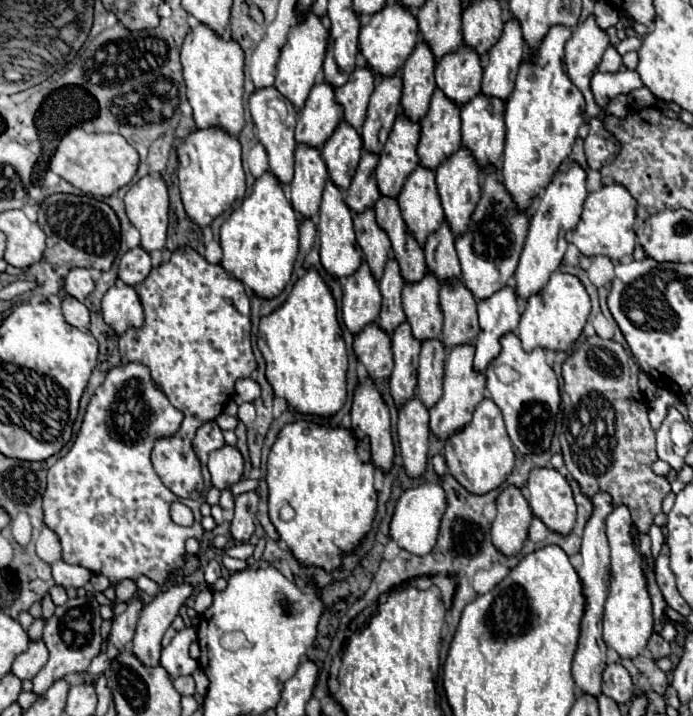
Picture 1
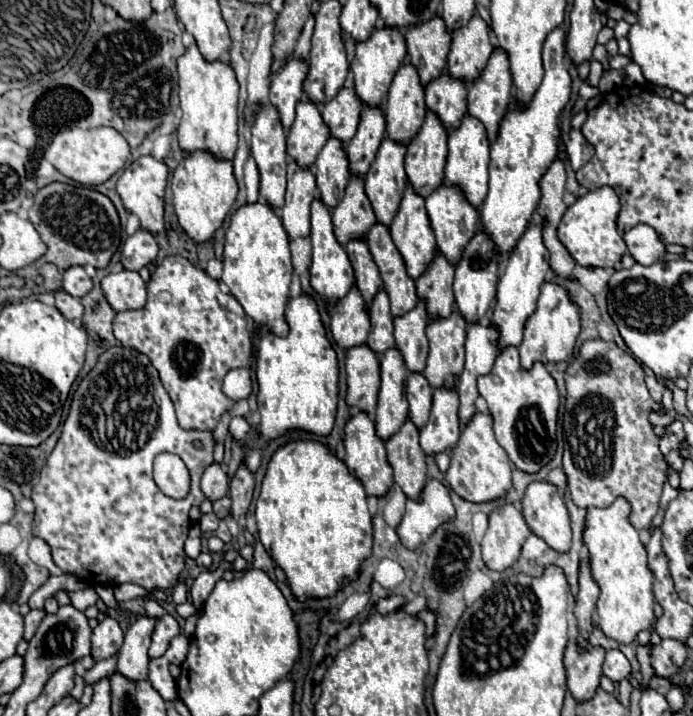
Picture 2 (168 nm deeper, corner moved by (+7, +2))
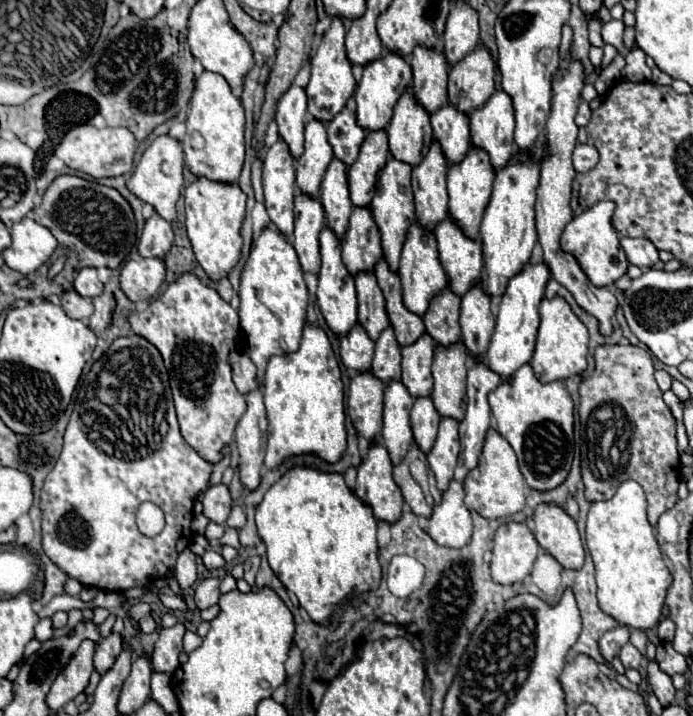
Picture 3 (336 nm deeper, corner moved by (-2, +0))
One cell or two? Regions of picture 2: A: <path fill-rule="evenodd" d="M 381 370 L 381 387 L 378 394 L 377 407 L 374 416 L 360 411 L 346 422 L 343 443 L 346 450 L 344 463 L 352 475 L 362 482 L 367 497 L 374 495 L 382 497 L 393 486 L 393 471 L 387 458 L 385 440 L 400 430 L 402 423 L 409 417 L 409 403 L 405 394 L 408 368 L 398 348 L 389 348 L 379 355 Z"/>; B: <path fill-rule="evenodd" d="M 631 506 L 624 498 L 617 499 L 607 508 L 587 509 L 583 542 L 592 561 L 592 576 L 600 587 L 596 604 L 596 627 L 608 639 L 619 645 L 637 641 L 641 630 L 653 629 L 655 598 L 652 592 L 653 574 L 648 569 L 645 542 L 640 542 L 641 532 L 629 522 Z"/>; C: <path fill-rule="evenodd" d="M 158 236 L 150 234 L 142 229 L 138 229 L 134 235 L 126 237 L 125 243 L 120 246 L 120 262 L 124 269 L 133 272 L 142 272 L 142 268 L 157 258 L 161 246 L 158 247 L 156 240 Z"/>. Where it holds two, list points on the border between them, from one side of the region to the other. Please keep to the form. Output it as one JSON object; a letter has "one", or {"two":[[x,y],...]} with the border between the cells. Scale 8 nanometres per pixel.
{"A":{"two":[[373,417],[375,431],[384,440]]},"B":"one","C":"one"}

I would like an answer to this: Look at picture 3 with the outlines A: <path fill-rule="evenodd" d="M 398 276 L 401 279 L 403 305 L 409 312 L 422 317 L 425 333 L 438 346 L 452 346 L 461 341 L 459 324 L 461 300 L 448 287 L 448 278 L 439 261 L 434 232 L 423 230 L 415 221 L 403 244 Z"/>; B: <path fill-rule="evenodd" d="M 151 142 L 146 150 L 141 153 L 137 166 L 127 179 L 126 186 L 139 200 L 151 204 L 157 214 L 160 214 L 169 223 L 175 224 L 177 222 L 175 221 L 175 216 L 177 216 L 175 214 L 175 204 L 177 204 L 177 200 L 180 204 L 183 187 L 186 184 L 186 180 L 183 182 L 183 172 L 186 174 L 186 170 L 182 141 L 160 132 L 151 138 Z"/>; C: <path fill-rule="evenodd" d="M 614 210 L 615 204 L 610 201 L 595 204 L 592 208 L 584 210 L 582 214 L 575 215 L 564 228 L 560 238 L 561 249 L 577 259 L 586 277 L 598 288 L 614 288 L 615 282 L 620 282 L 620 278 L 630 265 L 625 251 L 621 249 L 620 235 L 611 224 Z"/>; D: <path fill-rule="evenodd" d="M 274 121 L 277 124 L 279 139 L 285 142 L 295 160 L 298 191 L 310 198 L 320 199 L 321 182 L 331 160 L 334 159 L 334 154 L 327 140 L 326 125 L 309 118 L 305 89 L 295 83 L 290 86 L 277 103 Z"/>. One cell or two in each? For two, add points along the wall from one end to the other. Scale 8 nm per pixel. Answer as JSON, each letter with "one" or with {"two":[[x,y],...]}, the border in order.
{"A":{"two":[[447,287],[430,302],[422,317]]},"B":"one","C":"one","D":{"two":[[308,117],[303,128],[303,151],[295,160]]}}

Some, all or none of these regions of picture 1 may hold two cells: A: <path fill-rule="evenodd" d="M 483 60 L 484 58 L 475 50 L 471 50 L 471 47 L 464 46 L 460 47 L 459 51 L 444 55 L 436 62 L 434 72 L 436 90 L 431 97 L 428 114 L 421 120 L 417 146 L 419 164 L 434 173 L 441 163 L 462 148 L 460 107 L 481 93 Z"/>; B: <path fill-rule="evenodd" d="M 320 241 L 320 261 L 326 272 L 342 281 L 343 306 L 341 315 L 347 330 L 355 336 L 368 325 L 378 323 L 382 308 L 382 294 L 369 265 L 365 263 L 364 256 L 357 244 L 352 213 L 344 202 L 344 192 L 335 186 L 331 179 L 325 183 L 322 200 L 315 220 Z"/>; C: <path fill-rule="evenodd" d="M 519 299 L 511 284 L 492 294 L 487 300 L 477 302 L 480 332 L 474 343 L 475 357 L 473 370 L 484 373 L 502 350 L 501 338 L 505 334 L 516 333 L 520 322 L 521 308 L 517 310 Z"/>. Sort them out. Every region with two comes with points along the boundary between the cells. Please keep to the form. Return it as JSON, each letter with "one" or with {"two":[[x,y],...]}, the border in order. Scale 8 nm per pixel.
{"A":{"two":[[436,89],[438,88],[449,99],[460,106]]},"B":{"two":[[364,261],[353,273],[342,281]]},"C":"one"}

